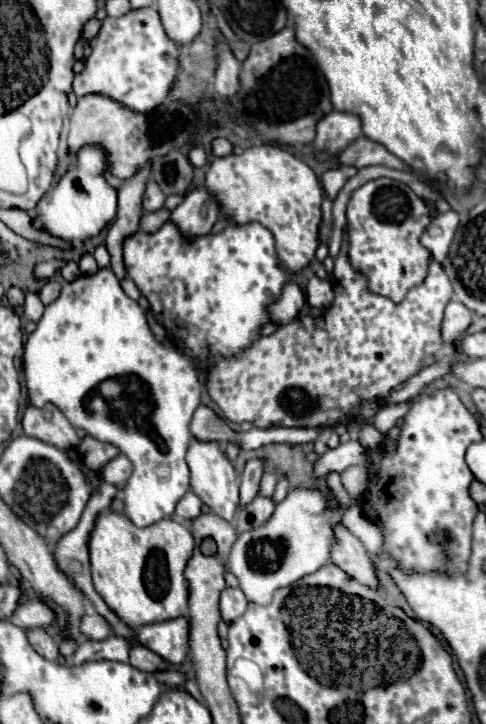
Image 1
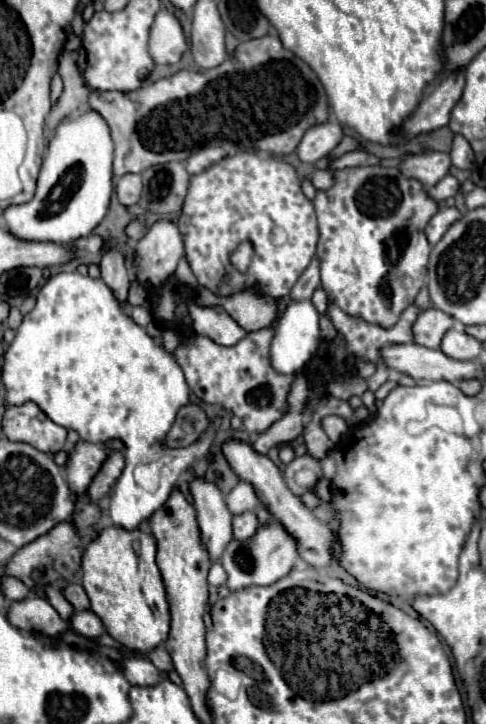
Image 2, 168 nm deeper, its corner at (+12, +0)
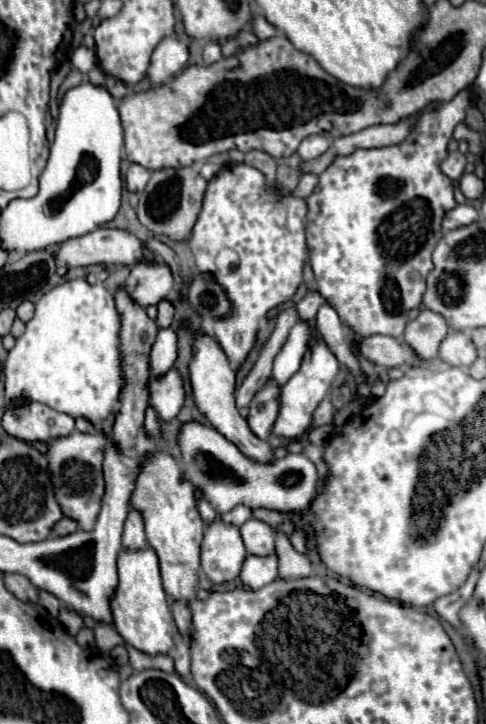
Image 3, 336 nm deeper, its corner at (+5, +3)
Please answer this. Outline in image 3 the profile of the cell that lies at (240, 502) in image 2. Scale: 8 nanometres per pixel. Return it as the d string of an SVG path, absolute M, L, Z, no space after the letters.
M237 506L231 512L221 516L221 520L225 524L231 524L231 526L241 526L247 518L251 518L251 508L247 508L247 506Z

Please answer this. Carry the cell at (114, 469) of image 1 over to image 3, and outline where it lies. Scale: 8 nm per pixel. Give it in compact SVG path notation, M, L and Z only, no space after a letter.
M75 430L69 436L51 438L47 440L47 444L49 444L47 464L49 464L51 484L53 484L55 500L63 510L63 516L75 520L81 530L93 530L105 494L101 462L103 462L103 448L107 440L97 434L83 434Z

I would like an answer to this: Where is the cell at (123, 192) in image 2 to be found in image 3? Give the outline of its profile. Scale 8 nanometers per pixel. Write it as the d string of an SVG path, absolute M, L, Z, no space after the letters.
M131 164L127 174L125 174L125 182L127 182L127 188L131 192L143 192L143 188L147 186L147 180L149 180L149 170L139 166L139 164Z

